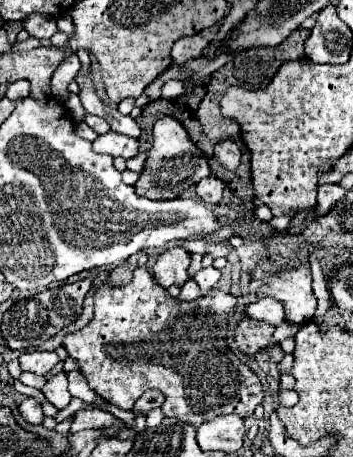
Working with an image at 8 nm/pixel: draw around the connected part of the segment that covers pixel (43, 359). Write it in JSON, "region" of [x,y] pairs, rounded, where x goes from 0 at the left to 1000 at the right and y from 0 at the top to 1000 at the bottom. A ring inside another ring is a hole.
{"region":[[[156,768],[59,772],[51,788],[65,812],[105,816],[105,821],[139,821],[150,812],[150,803],[167,794],[167,781]]]}

